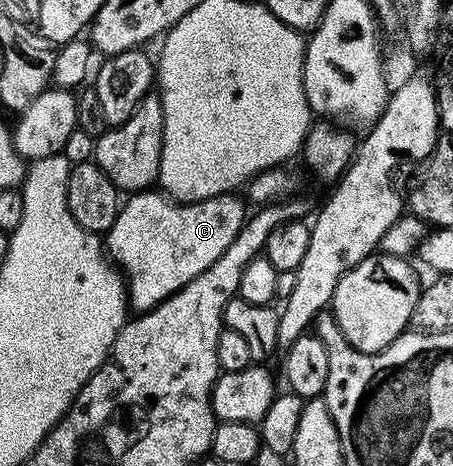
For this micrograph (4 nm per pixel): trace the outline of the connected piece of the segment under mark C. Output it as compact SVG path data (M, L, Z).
M161 190L134 192L121 205L121 212L109 228L103 243L107 255L127 281L127 304L134 313L150 312L156 304L163 302L171 294L175 294L191 278L203 274L231 242L235 242L235 234L239 234L242 224L247 219L246 201L240 200L237 194L226 194L198 200L196 204L183 204L165 195Z

